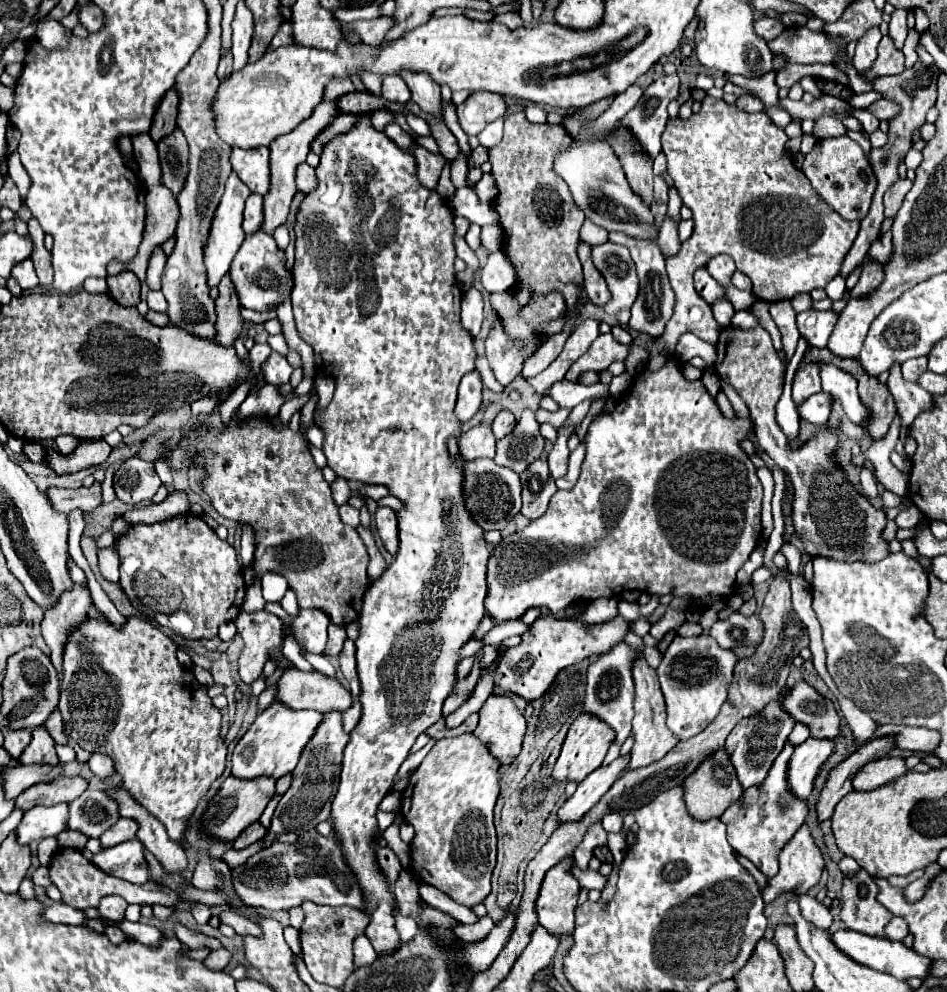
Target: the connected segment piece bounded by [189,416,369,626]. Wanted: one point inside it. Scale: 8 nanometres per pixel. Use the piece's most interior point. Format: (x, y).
(274, 484)

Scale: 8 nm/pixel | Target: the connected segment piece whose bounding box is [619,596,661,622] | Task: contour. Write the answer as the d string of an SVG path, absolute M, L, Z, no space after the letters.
M651 596L651 600L649 600L647 606L639 606L639 604L631 604L631 602L621 600L621 602L619 602L619 614L621 614L625 620L633 622L633 620L637 620L641 614L651 614L651 612L659 606L659 598L661 598L661 596Z

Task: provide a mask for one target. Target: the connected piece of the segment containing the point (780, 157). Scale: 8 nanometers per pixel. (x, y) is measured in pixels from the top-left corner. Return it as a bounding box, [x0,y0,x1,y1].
[647,96,859,370]

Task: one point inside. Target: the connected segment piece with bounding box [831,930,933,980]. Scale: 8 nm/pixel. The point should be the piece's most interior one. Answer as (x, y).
(895, 958)

